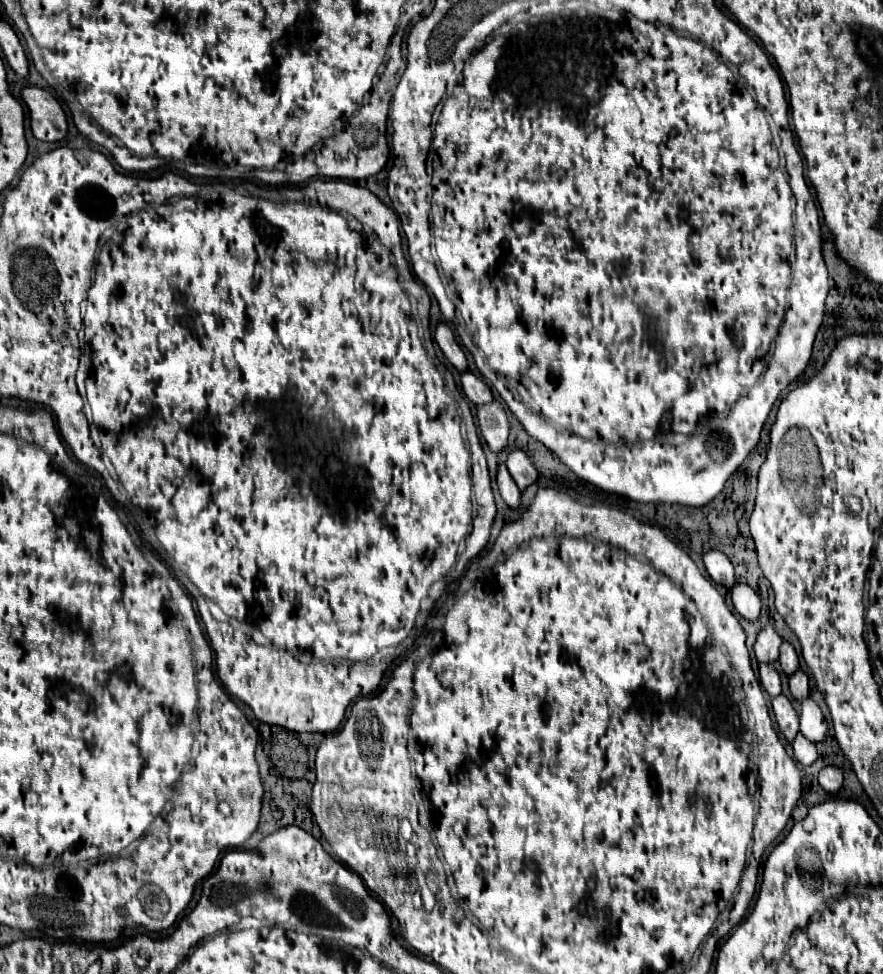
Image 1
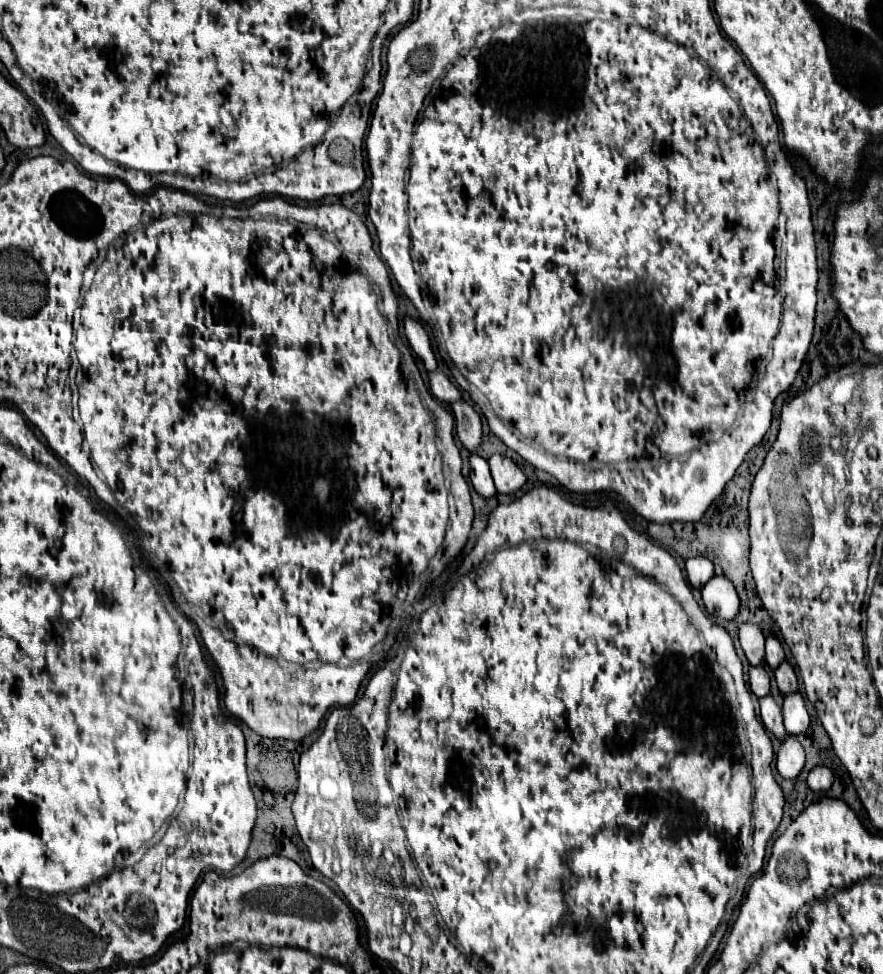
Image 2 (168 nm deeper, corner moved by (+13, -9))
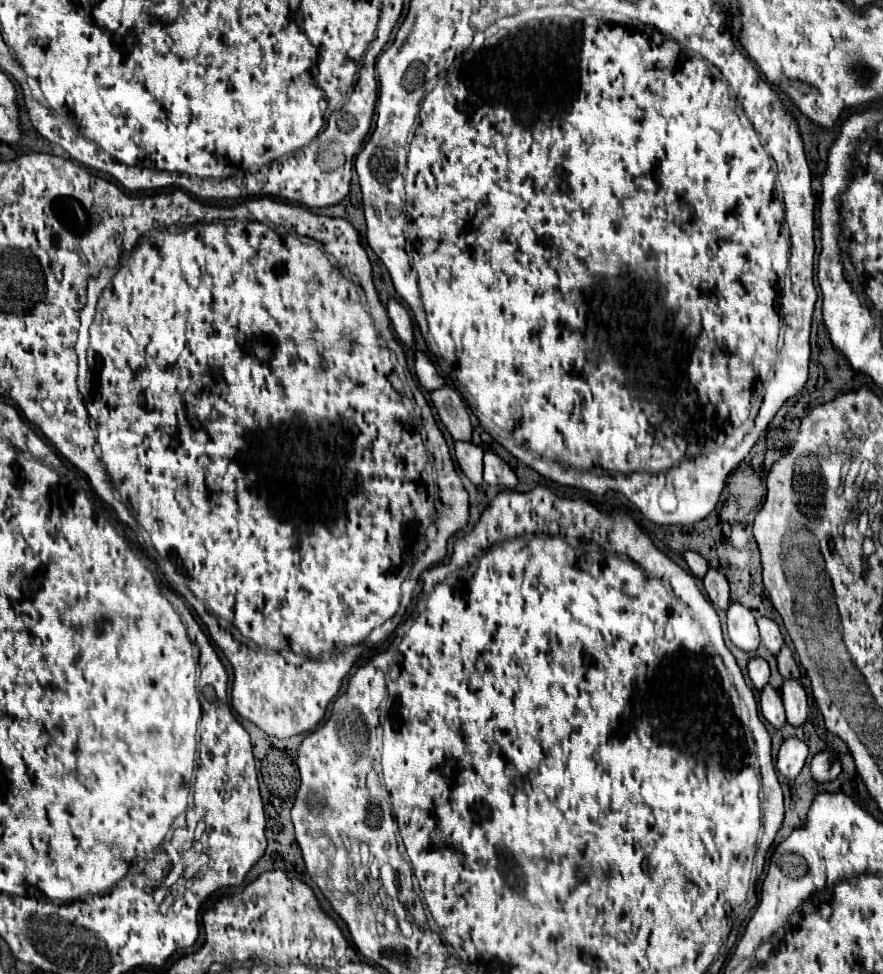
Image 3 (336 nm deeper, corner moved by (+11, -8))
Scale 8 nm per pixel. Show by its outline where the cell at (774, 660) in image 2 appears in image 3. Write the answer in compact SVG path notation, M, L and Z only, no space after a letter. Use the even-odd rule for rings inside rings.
M757 619L757 625L759 625L759 633L761 633L761 643L773 653L777 655L783 647L783 635L779 631L779 625L773 621L773 619Z

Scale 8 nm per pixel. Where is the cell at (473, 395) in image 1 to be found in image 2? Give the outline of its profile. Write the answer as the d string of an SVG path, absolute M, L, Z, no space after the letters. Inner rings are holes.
M433 370L427 372L427 380L429 380L429 390L431 394L445 404L451 404L455 400L461 400L461 392L449 382L449 378L441 372L441 370Z

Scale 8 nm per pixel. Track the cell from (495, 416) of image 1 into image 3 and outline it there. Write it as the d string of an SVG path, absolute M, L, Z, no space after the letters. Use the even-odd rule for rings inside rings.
M451 387L437 389L431 393L431 397L433 397L433 405L435 405L443 425L451 433L451 437L455 441L471 441L473 429L471 429L469 409L467 409L463 397Z

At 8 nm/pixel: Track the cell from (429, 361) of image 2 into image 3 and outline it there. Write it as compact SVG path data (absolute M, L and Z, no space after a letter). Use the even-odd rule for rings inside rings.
M389 299L387 303L387 315L393 323L393 329L399 337L399 341L407 347L415 347L415 335L413 335L413 323L411 323L411 317L409 317L409 311L397 303L395 299Z

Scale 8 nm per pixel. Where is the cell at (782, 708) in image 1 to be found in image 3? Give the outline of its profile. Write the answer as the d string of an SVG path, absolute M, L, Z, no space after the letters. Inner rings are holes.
M765 685L765 689L761 691L761 695L759 695L759 707L761 707L763 717L775 729L781 729L785 725L785 711L783 711L781 697L779 697L779 693L771 685Z

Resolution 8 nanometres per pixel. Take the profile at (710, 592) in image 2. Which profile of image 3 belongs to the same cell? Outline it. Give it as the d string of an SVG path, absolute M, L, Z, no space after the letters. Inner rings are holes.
M709 569L705 579L703 579L703 585L705 585L705 591L709 595L709 601L715 607L727 611L727 607L731 603L731 589L729 589L727 577L717 569Z

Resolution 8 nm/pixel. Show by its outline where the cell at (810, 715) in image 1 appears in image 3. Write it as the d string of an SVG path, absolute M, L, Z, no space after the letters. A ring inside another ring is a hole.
M785 681L781 687L781 697L787 713L787 723L793 727L801 727L807 721L809 713L809 703L805 689L801 687L799 681Z

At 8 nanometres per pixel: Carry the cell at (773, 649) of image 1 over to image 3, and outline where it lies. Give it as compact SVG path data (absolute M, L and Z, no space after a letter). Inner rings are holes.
M731 603L727 611L727 633L729 639L743 651L755 653L761 637L757 629L757 621L749 609L745 609L739 603Z

